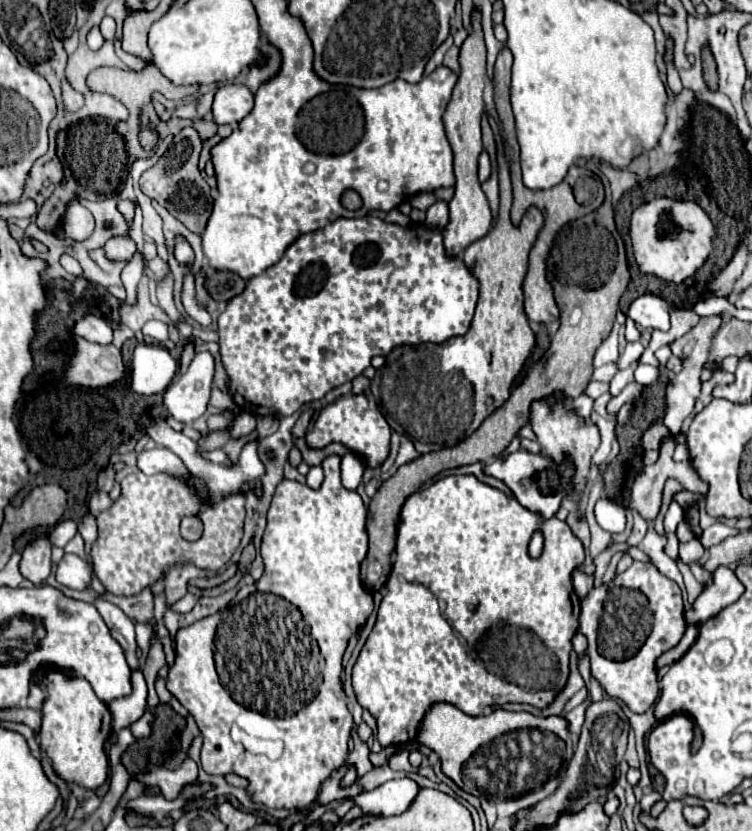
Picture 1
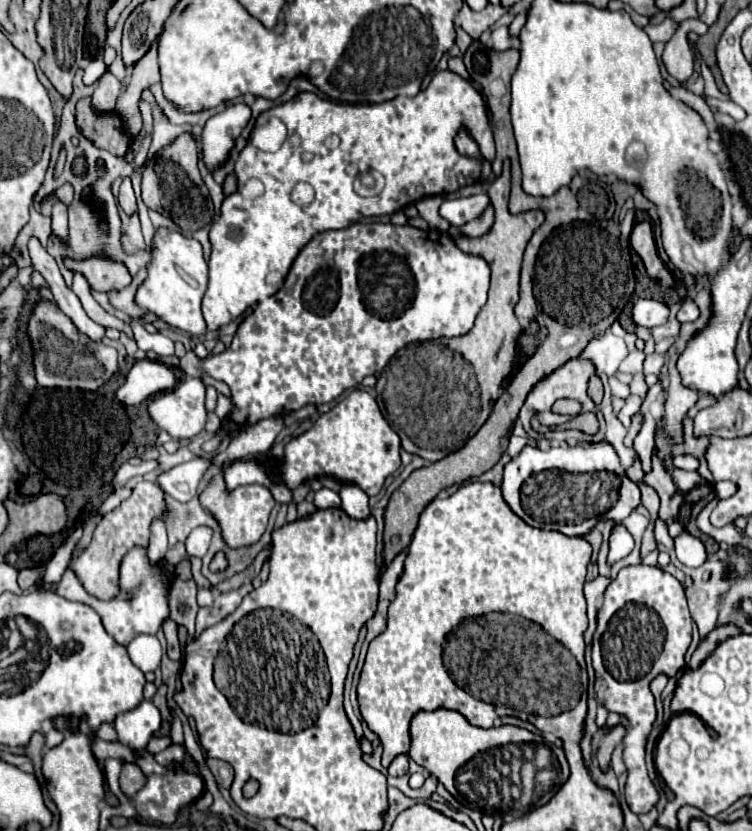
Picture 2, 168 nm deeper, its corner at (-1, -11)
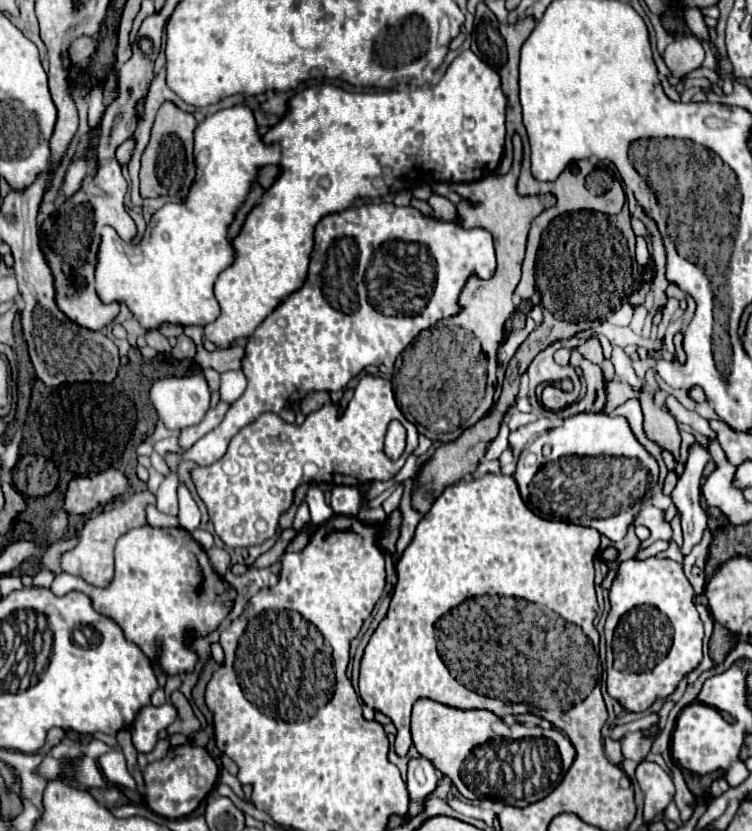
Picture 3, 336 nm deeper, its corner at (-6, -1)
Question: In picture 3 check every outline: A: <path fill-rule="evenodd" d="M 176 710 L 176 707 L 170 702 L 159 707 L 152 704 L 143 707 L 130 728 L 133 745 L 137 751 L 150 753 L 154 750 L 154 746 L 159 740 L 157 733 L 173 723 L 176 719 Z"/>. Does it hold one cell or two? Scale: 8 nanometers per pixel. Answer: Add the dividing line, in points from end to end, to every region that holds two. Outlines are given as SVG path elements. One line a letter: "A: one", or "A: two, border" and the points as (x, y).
A: one

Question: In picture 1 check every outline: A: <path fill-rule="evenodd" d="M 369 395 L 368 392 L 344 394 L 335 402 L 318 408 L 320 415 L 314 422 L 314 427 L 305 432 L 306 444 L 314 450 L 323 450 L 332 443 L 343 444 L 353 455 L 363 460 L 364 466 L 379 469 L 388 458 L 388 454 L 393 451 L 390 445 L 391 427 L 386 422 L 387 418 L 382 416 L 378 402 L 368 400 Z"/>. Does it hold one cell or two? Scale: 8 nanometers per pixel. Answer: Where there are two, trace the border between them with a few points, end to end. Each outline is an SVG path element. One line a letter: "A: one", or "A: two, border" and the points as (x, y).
A: one

